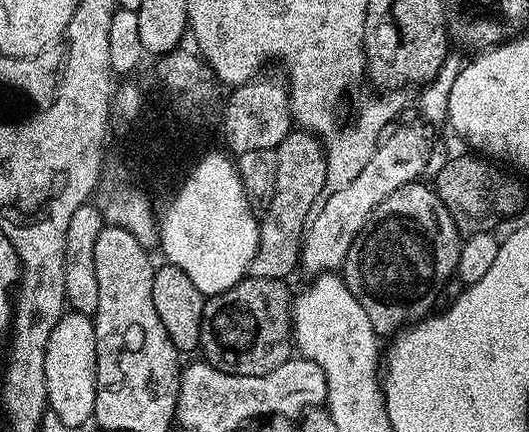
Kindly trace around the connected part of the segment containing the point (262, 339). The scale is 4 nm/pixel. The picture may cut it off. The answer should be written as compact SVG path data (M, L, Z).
M248 275L237 286L203 302L199 348L202 359L214 368L238 376L260 376L277 370L293 356L291 301L293 292L282 280Z

